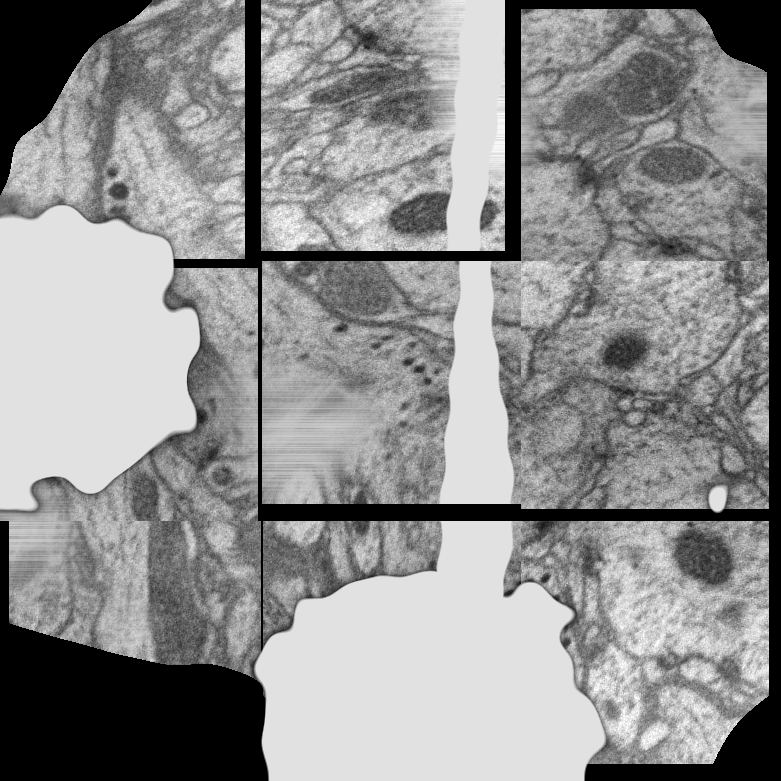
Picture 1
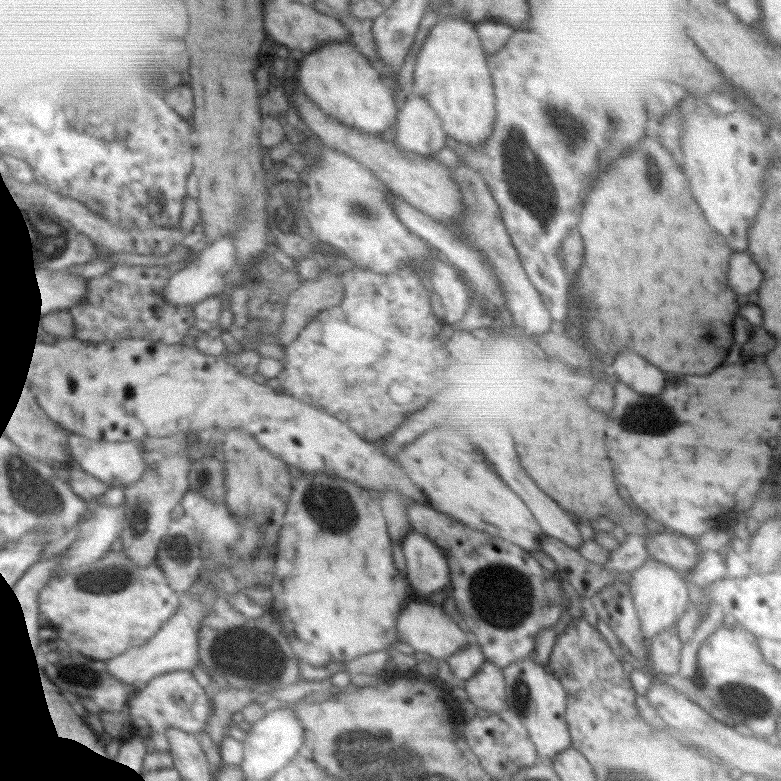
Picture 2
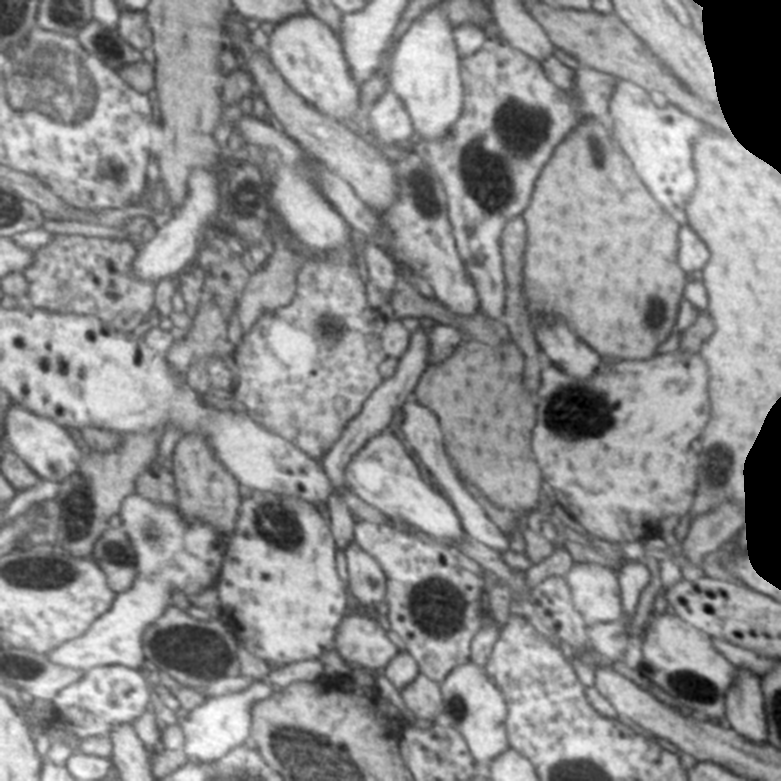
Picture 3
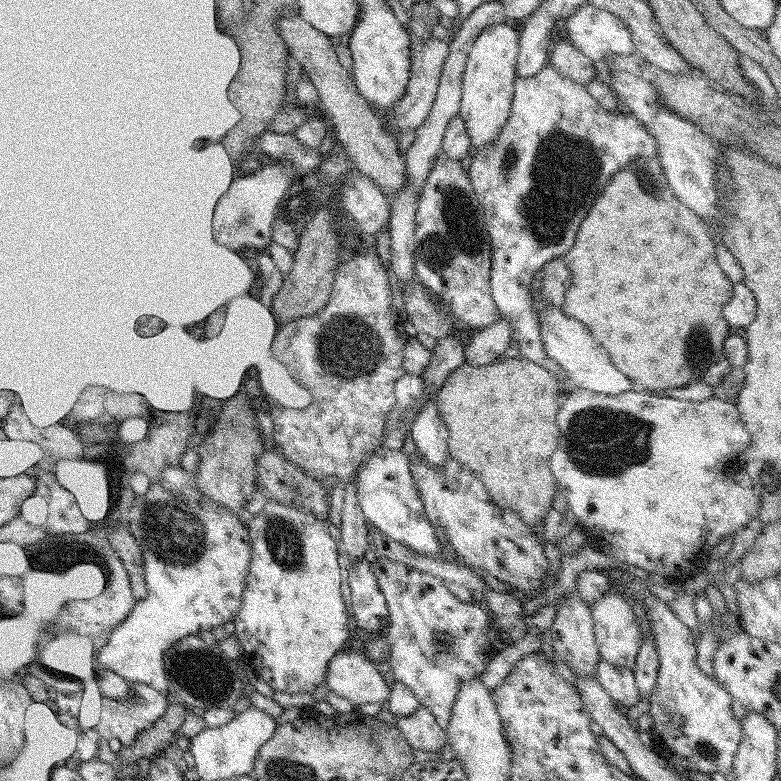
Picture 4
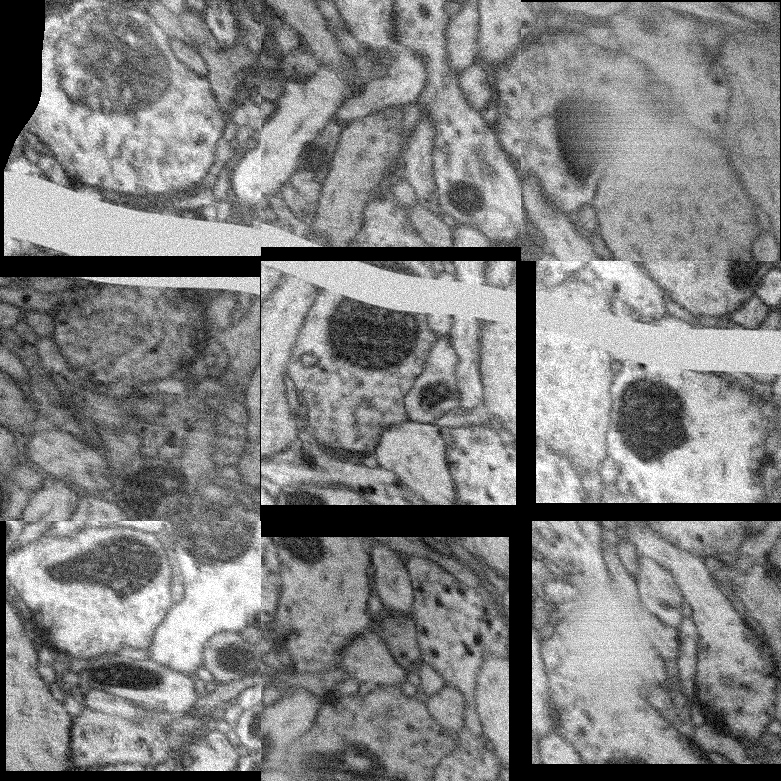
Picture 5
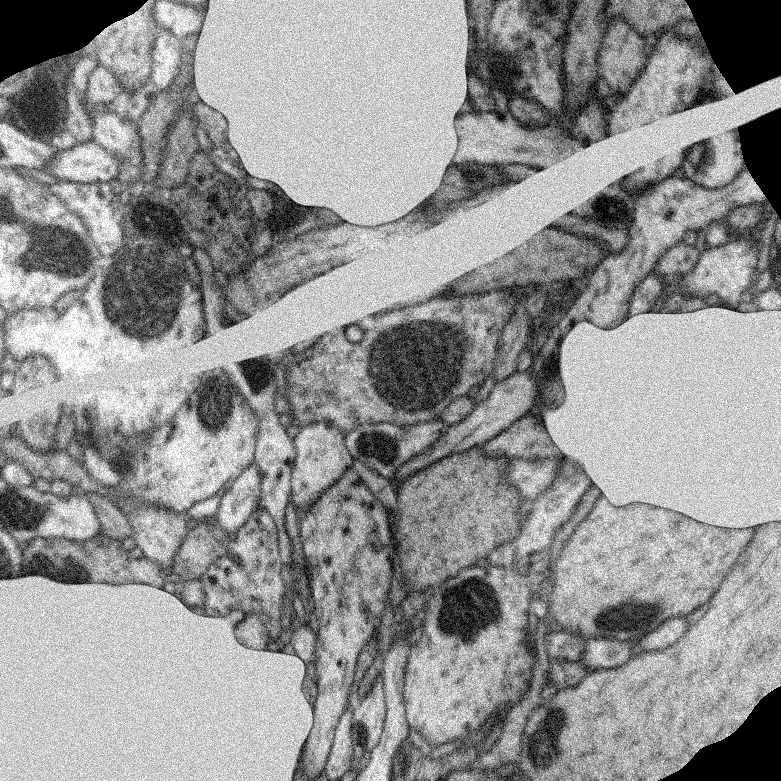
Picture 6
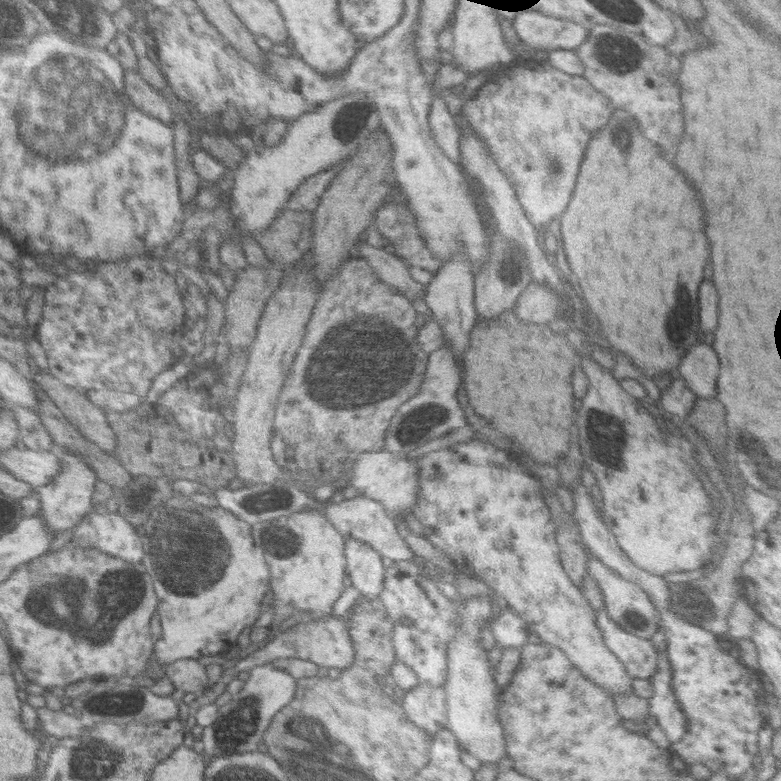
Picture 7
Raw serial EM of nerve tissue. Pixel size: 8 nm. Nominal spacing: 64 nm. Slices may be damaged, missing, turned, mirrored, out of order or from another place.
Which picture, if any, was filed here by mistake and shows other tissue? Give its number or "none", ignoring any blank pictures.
1

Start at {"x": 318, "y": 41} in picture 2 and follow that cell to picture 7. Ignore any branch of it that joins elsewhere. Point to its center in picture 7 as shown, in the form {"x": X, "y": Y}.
{"x": 253, "y": 7}

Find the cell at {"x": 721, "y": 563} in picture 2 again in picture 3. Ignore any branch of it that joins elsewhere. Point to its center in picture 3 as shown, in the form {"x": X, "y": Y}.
{"x": 632, "y": 579}

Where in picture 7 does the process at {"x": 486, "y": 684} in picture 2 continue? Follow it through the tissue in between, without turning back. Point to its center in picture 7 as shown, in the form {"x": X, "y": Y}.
{"x": 426, "y": 709}

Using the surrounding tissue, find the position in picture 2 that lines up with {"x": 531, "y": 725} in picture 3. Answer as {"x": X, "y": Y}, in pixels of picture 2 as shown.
{"x": 587, "y": 721}

